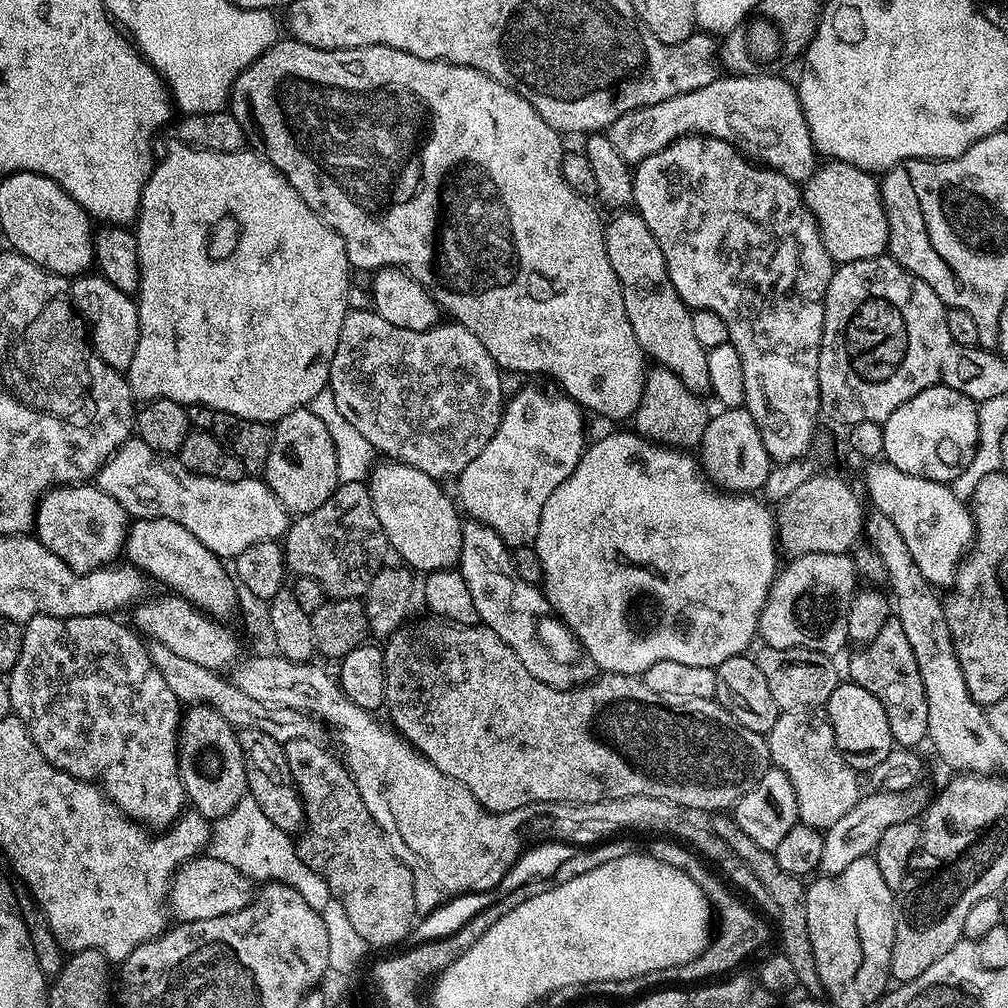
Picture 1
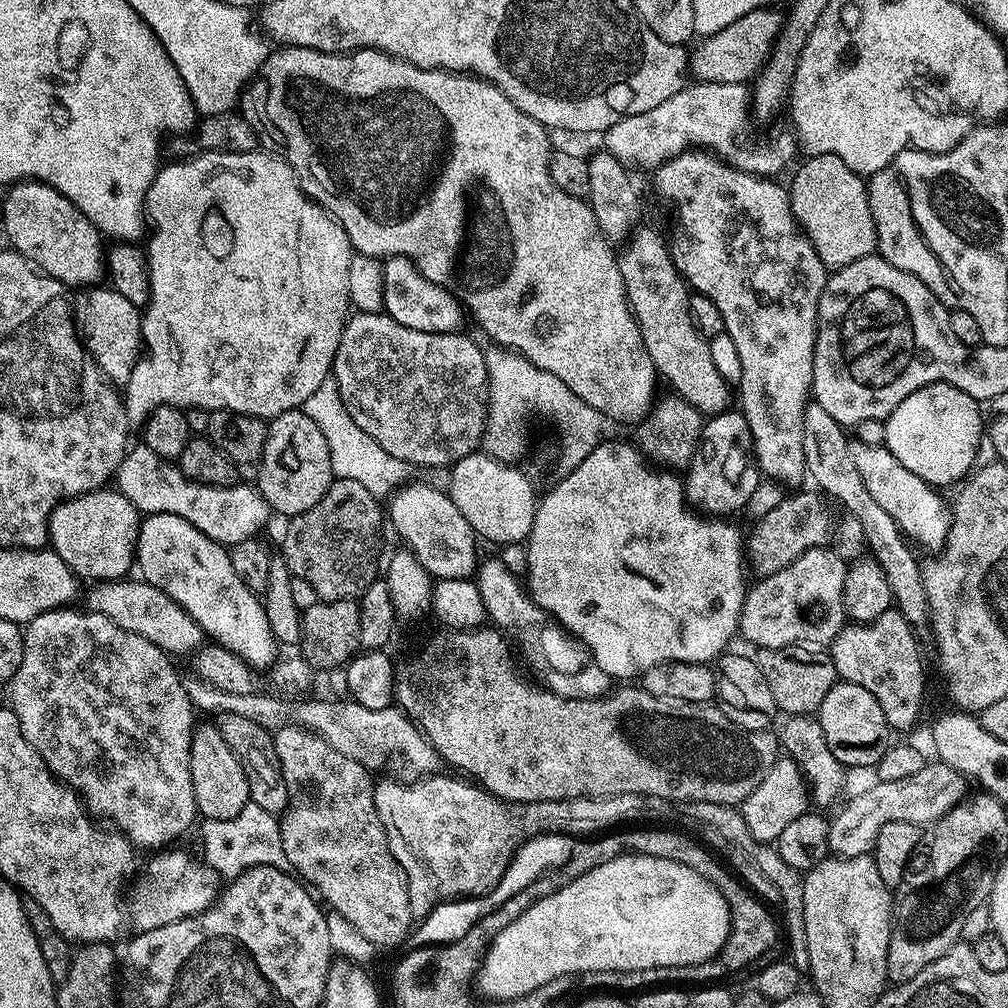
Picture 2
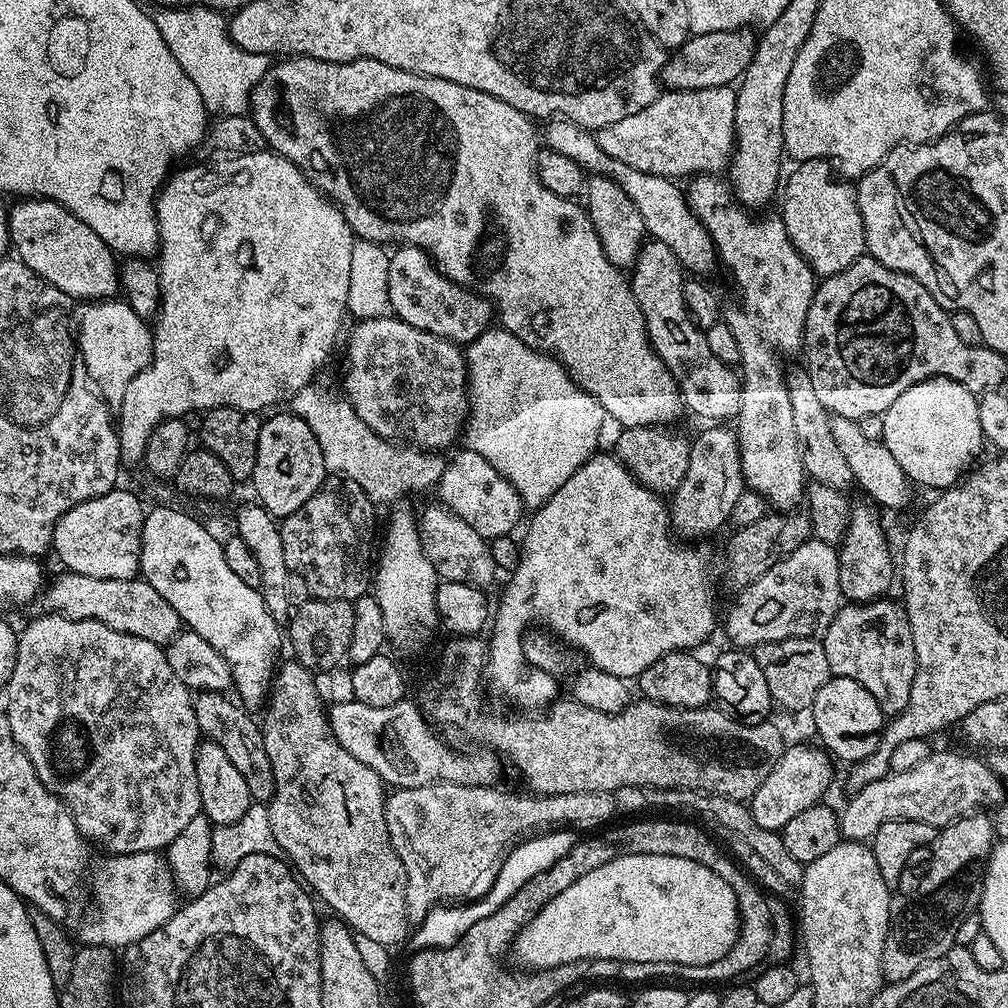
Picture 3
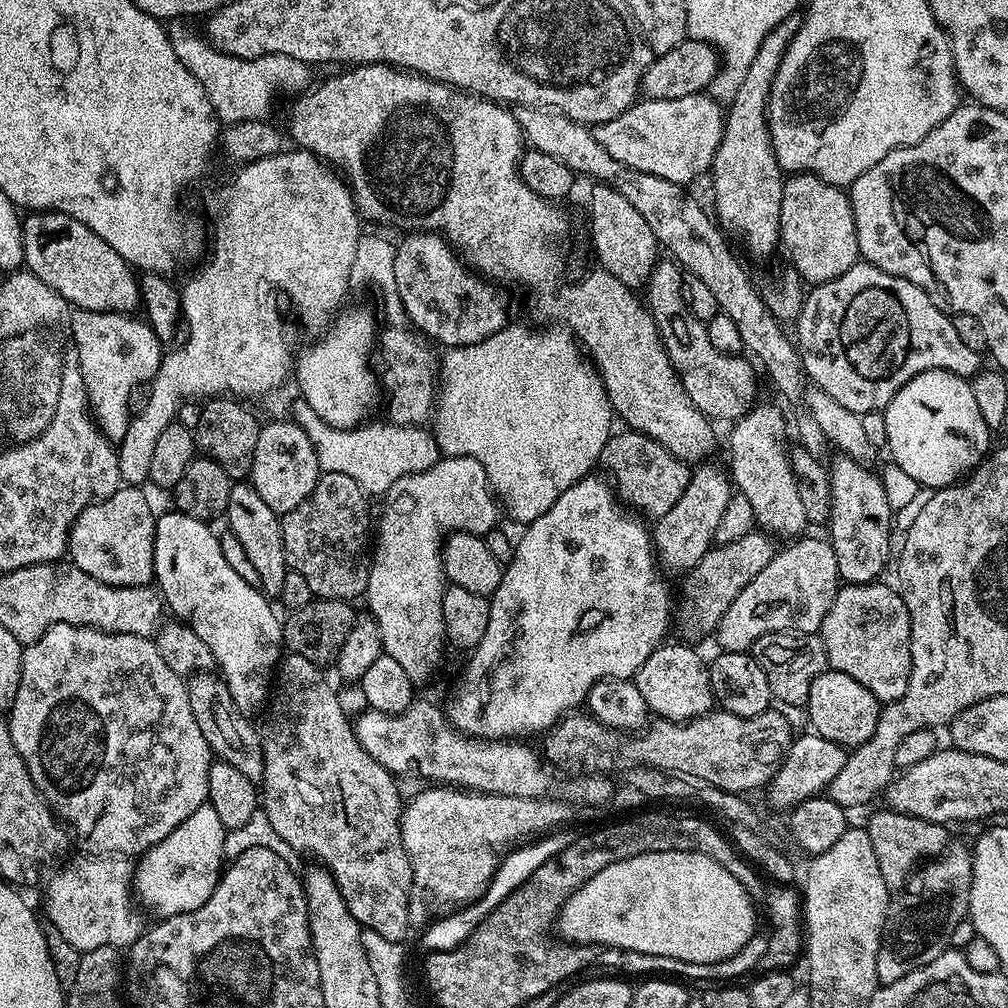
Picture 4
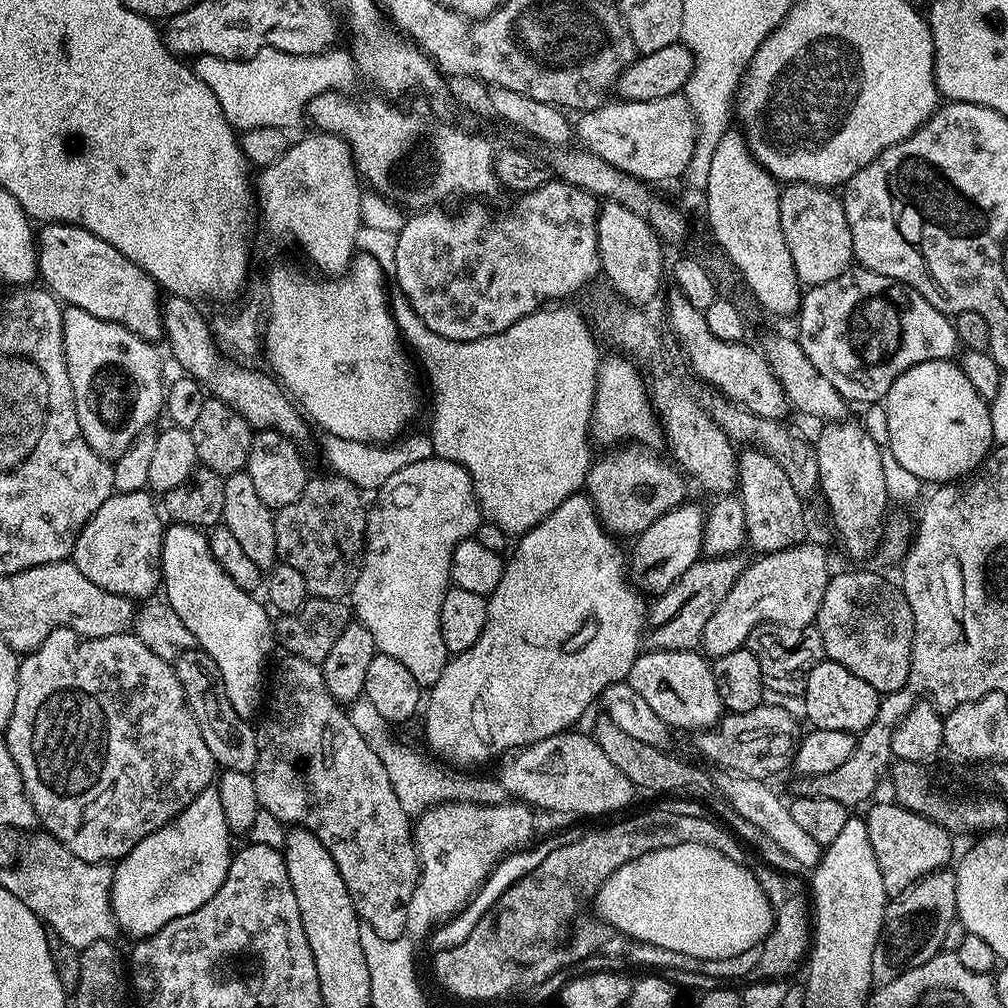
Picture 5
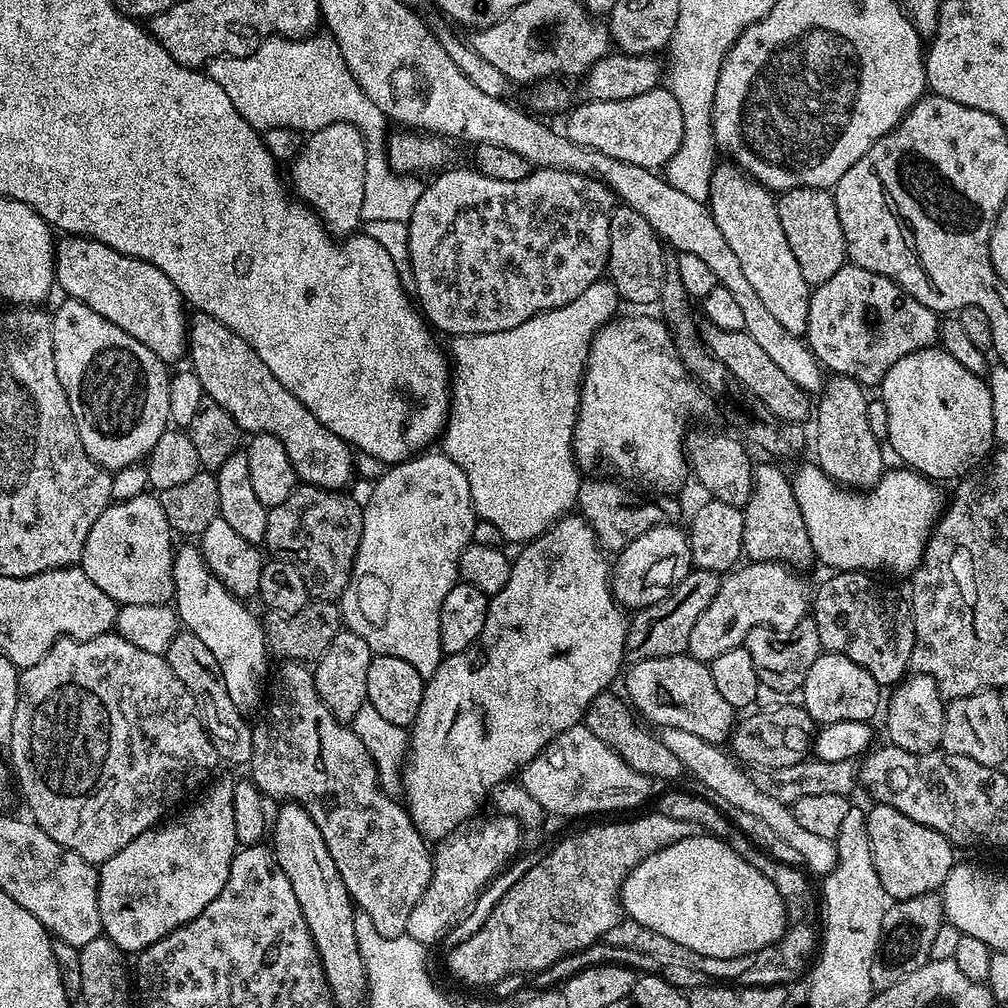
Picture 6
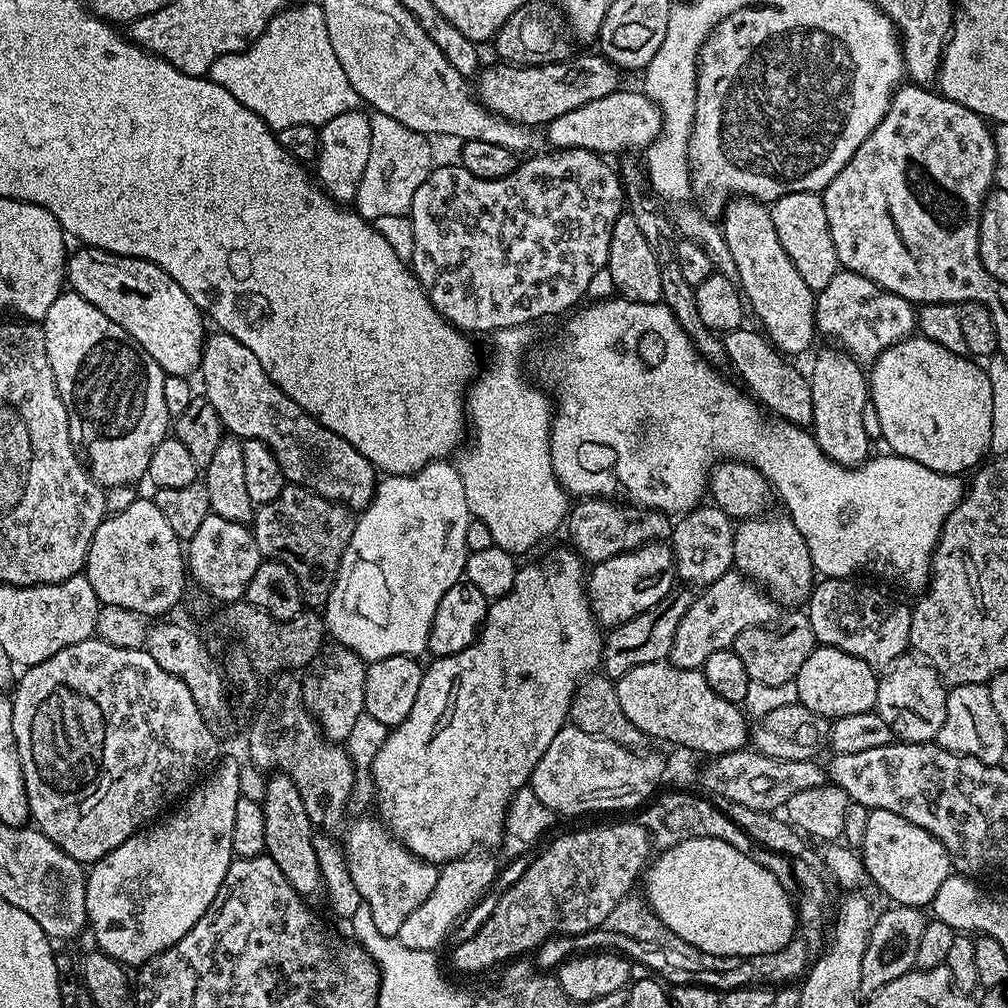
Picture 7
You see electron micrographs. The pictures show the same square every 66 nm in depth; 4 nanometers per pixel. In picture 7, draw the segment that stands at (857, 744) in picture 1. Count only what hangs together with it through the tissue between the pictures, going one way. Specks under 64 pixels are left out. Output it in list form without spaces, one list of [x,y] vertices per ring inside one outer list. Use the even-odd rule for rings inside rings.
[[[817,646],[810,658],[802,662],[802,670],[798,670],[795,682],[798,686],[798,703],[825,718],[873,711],[880,685],[877,669],[862,662],[862,658],[846,654],[846,650],[823,646]]]

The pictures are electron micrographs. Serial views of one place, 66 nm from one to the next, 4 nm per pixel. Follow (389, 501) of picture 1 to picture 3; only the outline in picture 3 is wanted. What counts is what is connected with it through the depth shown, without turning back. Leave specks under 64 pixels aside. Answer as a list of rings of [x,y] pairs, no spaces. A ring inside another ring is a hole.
[[[435,506],[419,513],[418,527],[424,553],[430,558],[441,581],[462,582],[466,586],[487,589],[488,583],[498,576],[498,569],[491,556],[489,541],[462,516],[455,516],[449,508]]]

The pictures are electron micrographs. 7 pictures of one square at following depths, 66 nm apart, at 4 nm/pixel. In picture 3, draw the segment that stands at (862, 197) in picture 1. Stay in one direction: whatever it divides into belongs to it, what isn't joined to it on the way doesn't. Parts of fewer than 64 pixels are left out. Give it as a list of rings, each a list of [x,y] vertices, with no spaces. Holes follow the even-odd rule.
[[[802,160],[795,167],[796,169],[789,176],[787,173],[786,179],[783,181],[782,191],[778,196],[778,204],[780,200],[778,215],[786,226],[786,234],[790,238],[790,242],[794,242],[798,254],[802,254],[802,258],[806,258],[806,262],[817,277],[833,276],[846,270],[846,266],[853,264],[866,252],[866,230],[862,226],[862,210],[858,208],[856,189],[851,183],[845,182],[843,179],[835,180],[832,177],[833,165],[829,161]]]

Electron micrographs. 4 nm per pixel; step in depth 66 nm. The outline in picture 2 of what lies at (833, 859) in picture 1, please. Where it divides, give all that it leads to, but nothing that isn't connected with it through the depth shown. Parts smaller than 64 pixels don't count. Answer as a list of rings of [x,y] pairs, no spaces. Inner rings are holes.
[[[939,760],[926,762],[922,770],[907,778],[875,781],[872,786],[852,797],[836,818],[831,819],[829,851],[844,857],[869,855],[876,846],[879,831],[889,822],[933,825],[965,799],[968,792],[966,783],[966,776]]]

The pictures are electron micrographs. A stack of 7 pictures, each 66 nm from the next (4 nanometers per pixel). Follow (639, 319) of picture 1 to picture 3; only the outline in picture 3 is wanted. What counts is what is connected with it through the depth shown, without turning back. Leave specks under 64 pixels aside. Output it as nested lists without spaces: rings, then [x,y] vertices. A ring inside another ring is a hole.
[[[645,239],[636,263],[630,269],[630,283],[642,310],[652,348],[680,387],[680,396],[689,413],[708,420],[704,422],[728,422],[740,408],[742,380],[729,365],[714,358],[710,346],[706,346],[702,329],[690,318],[682,298],[685,279],[686,270],[678,262],[674,250],[670,250],[666,242]]]

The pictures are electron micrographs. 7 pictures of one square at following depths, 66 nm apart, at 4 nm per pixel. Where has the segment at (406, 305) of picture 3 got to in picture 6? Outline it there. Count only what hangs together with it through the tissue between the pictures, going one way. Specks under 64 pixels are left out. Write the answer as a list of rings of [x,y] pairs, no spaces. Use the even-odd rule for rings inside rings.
[[[471,167],[468,168],[454,168],[450,172],[449,170],[441,171],[433,179],[437,180],[425,192],[423,189],[417,195],[412,216],[406,222],[408,225],[406,259],[408,259],[409,266],[412,267],[412,280],[416,283],[417,297],[415,296],[415,299],[418,301],[419,311],[425,321],[437,333],[445,332],[445,337],[451,338],[490,334],[498,330],[510,330],[514,326],[522,326],[522,322],[538,314],[549,312],[558,306],[566,306],[566,302],[574,302],[574,298],[578,298],[582,290],[586,290],[605,275],[610,250],[610,218],[614,207],[614,197],[601,180],[597,180],[595,176],[583,176],[577,172],[536,168],[529,171],[526,178],[520,178],[518,182],[498,182],[494,178],[486,178],[481,172]]]

